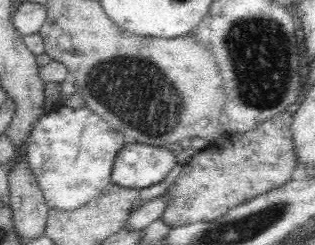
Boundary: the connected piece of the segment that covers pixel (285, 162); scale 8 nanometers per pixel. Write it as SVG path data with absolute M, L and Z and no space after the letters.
M284 111L248 132L223 134L182 165L181 173L166 190L166 206L160 219L168 228L196 222L214 222L231 208L281 187L298 167L292 141L293 113Z

